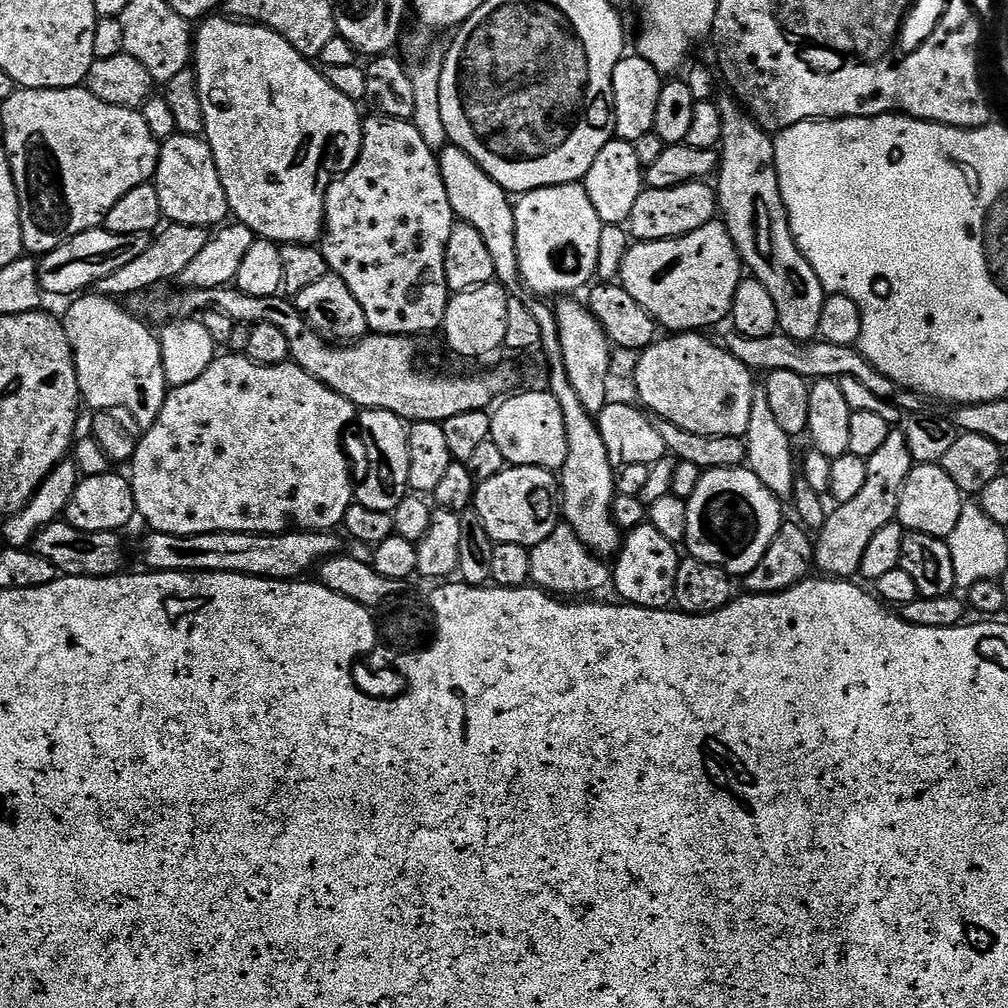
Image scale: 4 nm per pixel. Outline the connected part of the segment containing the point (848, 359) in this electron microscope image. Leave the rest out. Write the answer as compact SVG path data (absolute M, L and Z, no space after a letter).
M729 331L729 336L722 340L723 347L728 349L742 366L746 366L753 374L767 374L778 370L790 370L794 374L813 380L841 380L849 376L862 386L869 388L878 398L886 398L901 414L915 414L921 411L922 397L909 388L900 388L890 378L886 378L874 367L856 346L834 346L830 342L817 339L815 342L795 341L777 331L766 338L746 338L741 332Z

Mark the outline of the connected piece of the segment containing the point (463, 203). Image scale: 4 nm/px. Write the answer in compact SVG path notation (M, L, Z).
M455 146L439 149L440 173L442 186L446 186L446 198L450 198L453 217L457 221L474 226L478 234L482 234L482 242L486 242L486 250L490 250L490 259L494 261L495 281L515 299L521 299L530 314L537 320L542 333L541 351L544 352L544 364L548 367L547 391L558 398L558 406L562 406L562 418L566 422L566 442L568 457L564 467L558 472L558 500L562 505L562 520L572 528L574 534L598 559L608 562L620 555L622 533L612 517L612 501L616 499L616 474L606 454L606 442L602 442L600 425L597 417L582 406L582 398L578 398L574 386L570 386L570 378L566 370L566 362L562 358L560 331L557 328L556 314L551 305L539 297L526 294L523 280L518 270L518 238L516 237L516 210L509 193L505 192L466 150Z

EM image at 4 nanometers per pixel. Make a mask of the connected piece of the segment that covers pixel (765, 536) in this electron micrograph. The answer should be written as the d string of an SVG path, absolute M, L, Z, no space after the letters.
M746 466L714 468L705 471L698 482L698 490L688 500L686 514L687 555L694 560L718 566L733 578L742 578L758 566L762 554L774 542L782 523L782 501Z

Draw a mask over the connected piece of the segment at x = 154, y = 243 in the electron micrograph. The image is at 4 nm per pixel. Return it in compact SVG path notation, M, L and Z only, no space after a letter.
M169 223L155 233L148 248L142 250L142 254L138 254L138 258L134 258L134 262L130 262L130 266L122 266L122 270L98 281L94 285L95 291L102 296L127 298L143 293L145 290L155 289L162 285L160 283L163 280L175 281L182 274L182 270L186 270L186 266L190 266L190 261L202 251L202 246L208 244L209 239L210 232L207 228Z

